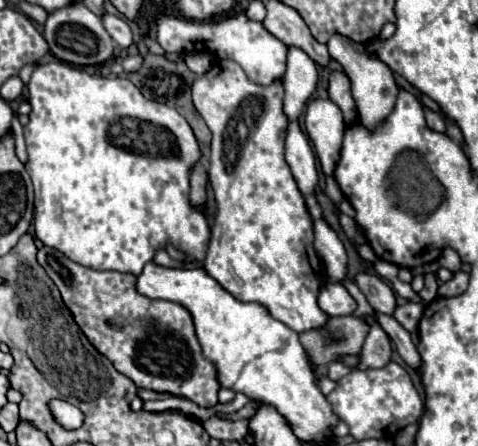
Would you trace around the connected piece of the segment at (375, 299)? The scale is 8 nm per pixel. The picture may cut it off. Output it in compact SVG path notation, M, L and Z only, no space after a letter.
M367 270L357 272L355 282L359 286L359 290L365 294L367 302L383 314L393 314L395 308L395 294L391 290L391 286L377 274L371 274Z

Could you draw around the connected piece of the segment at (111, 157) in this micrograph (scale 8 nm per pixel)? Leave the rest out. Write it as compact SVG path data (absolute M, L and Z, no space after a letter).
M59 60L49 62L49 64L39 64L31 74L27 88L29 88L29 104L33 102L33 114L29 112L29 124L23 128L25 142L27 142L27 154L29 154L29 162L25 168L27 168L29 176L33 174L34 235L45 246L63 252L69 260L73 260L81 266L87 266L93 270L129 272L135 276L137 276L137 272L141 272L145 262L149 262L153 258L155 250L159 246L165 246L167 240L171 240L175 244L175 248L183 250L187 254L187 260L193 260L193 258L203 260L205 258L211 230L209 230L205 216L199 210L193 210L189 206L189 166L199 160L201 152L199 152L199 146L197 146L191 126L177 110L169 108L167 104L147 100L145 96L141 96L141 92L137 92L137 86L133 82L129 82L127 78L87 74L83 69L59 62Z

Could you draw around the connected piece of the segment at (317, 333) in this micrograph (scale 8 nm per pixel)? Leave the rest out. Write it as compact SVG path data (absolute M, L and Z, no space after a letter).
M355 316L329 318L325 326L301 332L299 338L309 356L309 364L313 366L313 374L317 378L327 376L327 366L331 362L337 362L343 356L357 356L367 332L369 326Z

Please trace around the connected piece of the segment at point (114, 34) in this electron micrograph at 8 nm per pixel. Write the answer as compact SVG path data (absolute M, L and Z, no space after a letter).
M103 14L103 26L105 26L105 30L109 32L109 36L121 46L121 48L129 48L131 46L131 30L129 30L129 26L121 20L121 18L117 18L117 16L113 16L113 14Z

